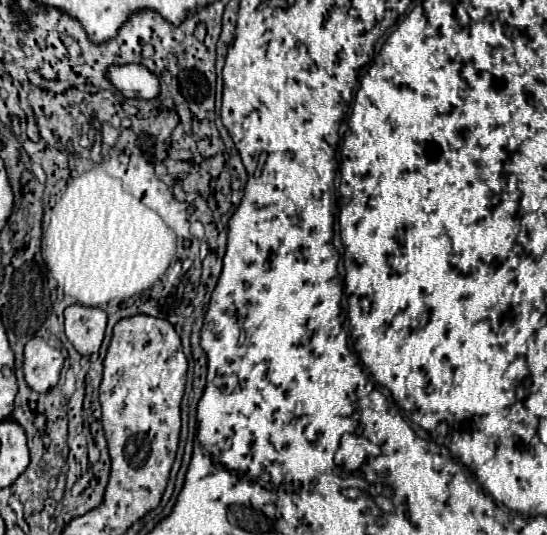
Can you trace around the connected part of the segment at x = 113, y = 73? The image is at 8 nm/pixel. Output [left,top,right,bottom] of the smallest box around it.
[108,63,160,99]

